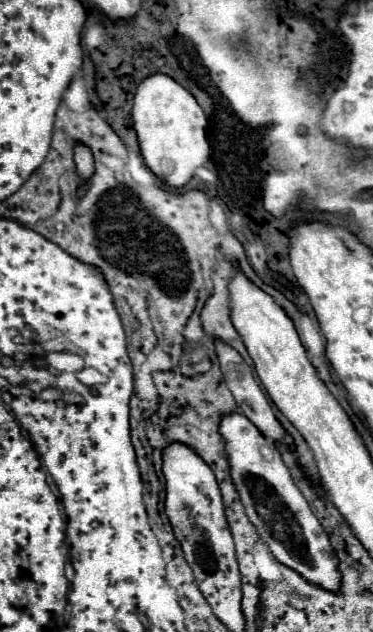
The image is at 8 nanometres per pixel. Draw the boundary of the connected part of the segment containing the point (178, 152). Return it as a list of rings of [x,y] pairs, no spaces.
[[[165,74],[145,78],[135,94],[131,116],[147,168],[171,188],[183,188],[195,176],[195,170],[209,160],[205,112],[191,92],[187,92],[173,78]]]

